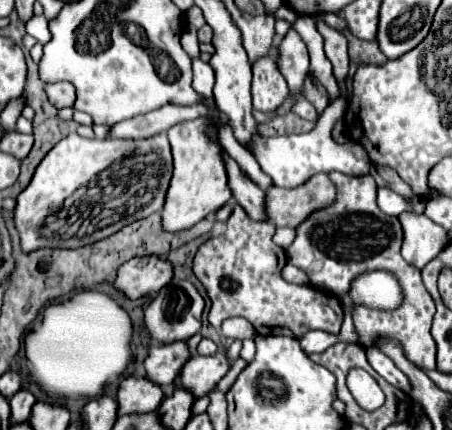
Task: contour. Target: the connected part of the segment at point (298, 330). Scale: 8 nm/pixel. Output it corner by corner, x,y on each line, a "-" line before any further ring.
236,205
226,225
226,233
202,243
194,257
194,273
212,299
208,321
214,329
220,329
228,317
244,317
254,325
258,335
302,337
312,329
340,331
344,315
336,297
332,305
330,295
310,285
294,285
282,279
282,269
288,259
286,251
272,241
276,231
272,223
252,221
246,211

